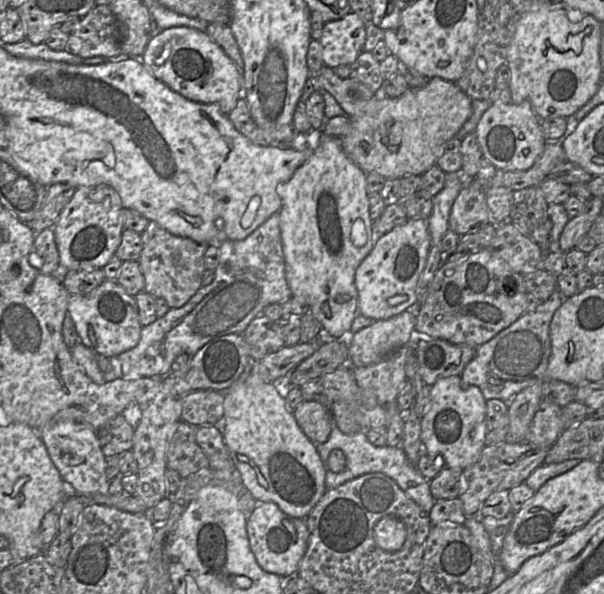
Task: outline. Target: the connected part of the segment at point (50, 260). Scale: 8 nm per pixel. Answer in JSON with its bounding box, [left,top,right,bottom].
[30,228,61,274]

